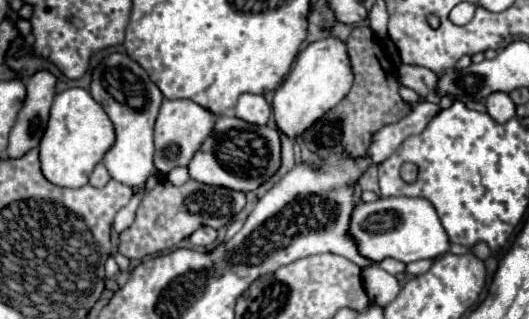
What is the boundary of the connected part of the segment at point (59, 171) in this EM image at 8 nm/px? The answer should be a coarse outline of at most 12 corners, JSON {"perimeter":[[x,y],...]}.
{"perimeter":[[88,90],[56,94],[40,140],[48,182],[88,176],[114,126]]}

